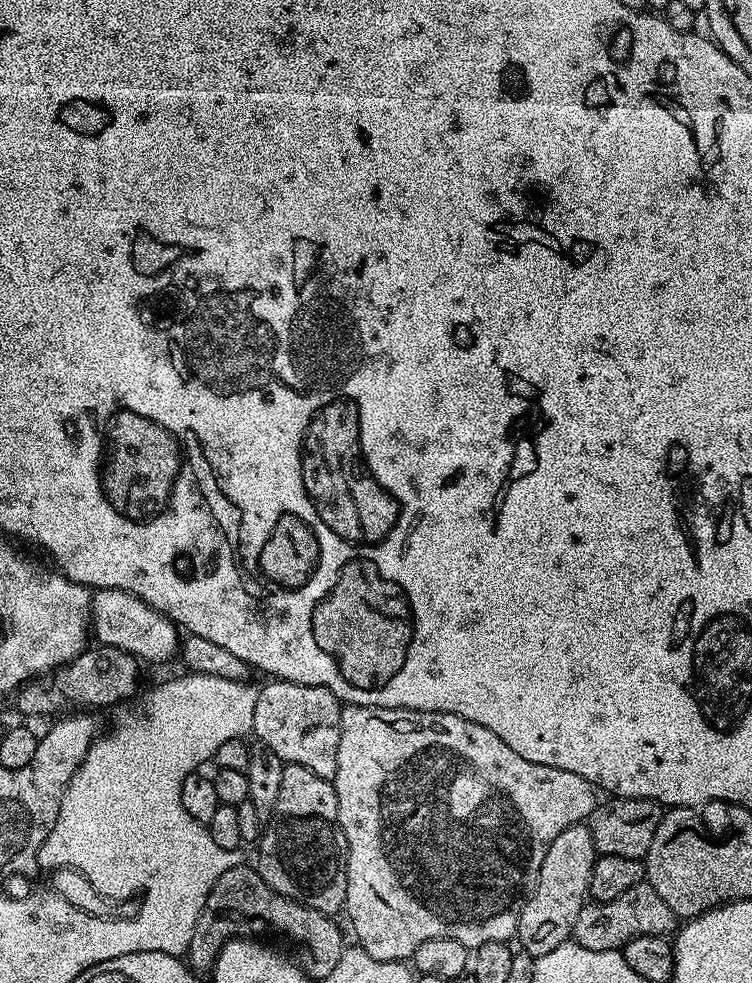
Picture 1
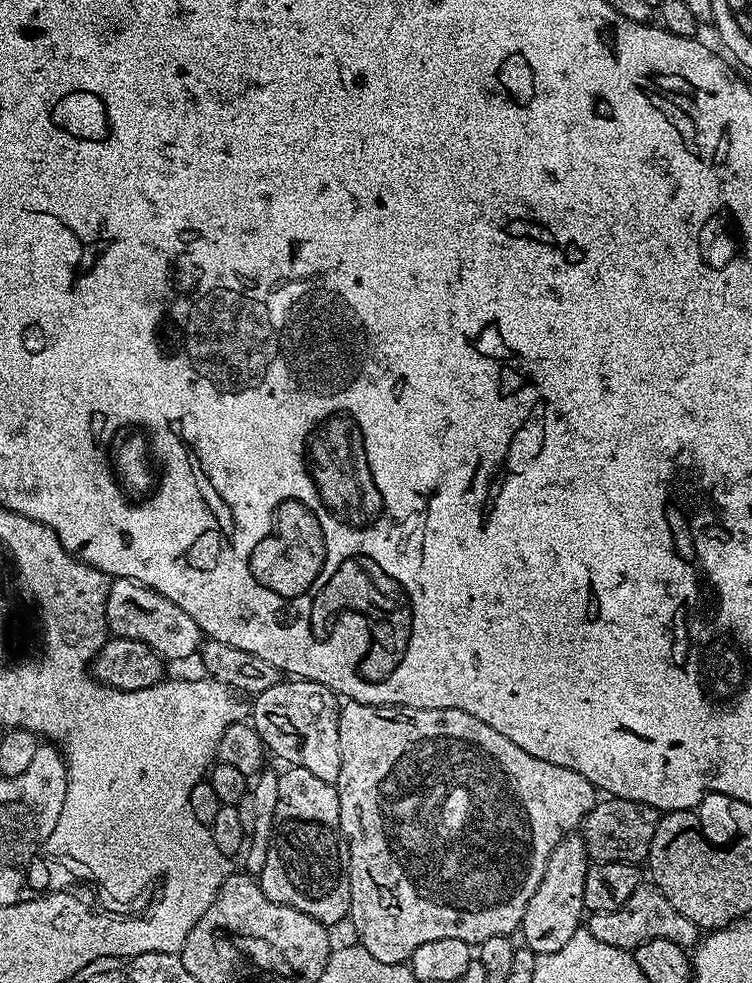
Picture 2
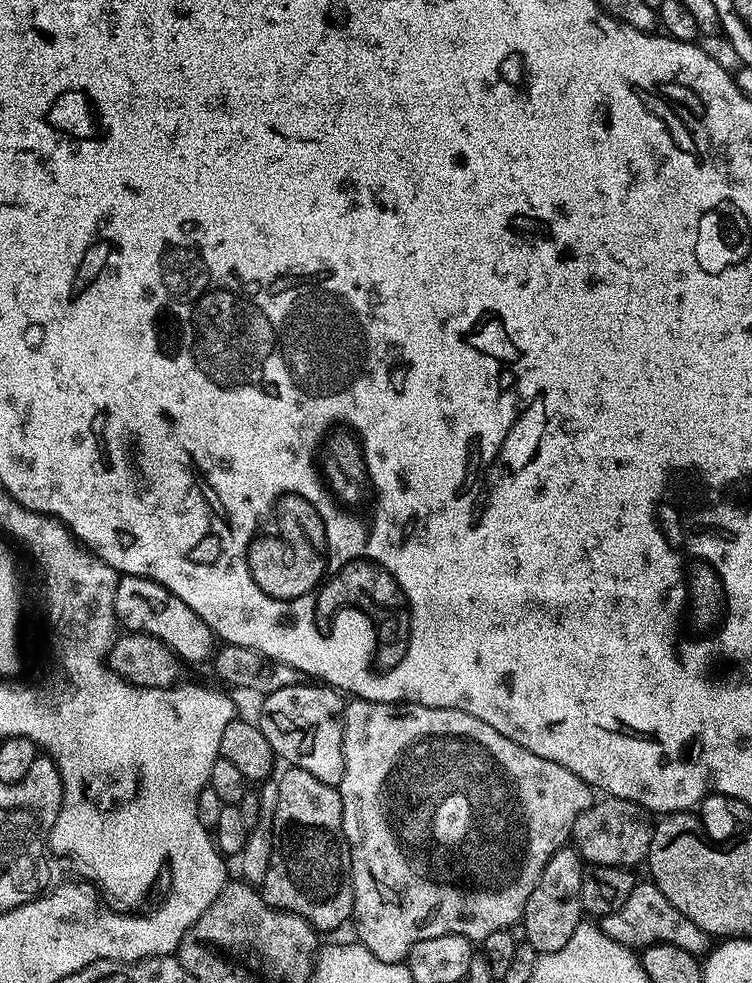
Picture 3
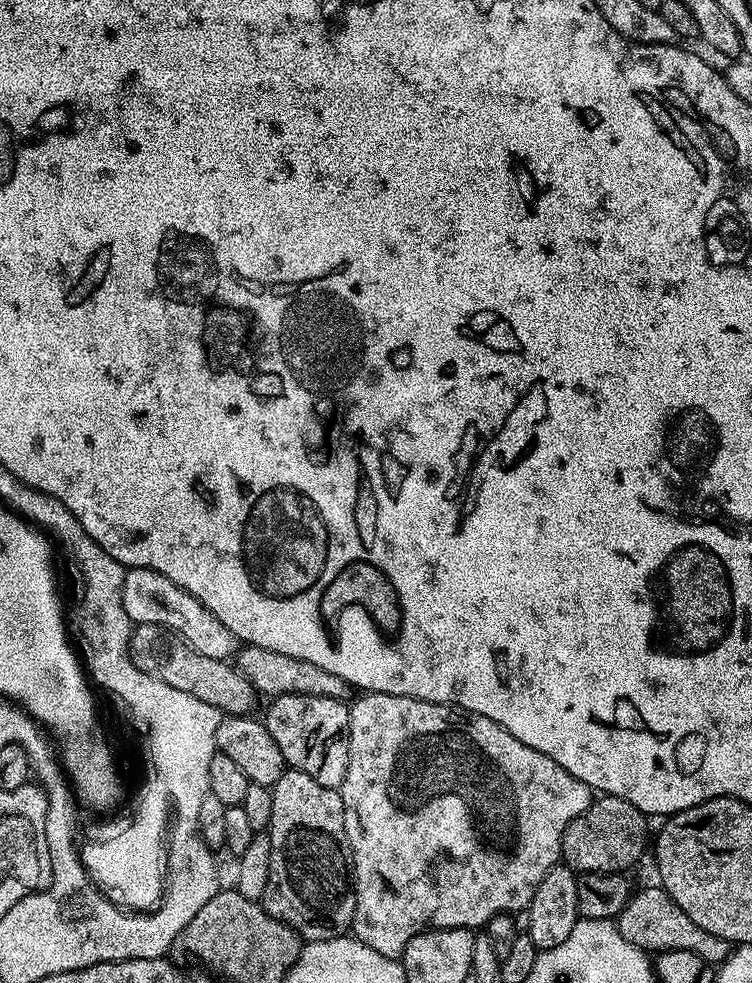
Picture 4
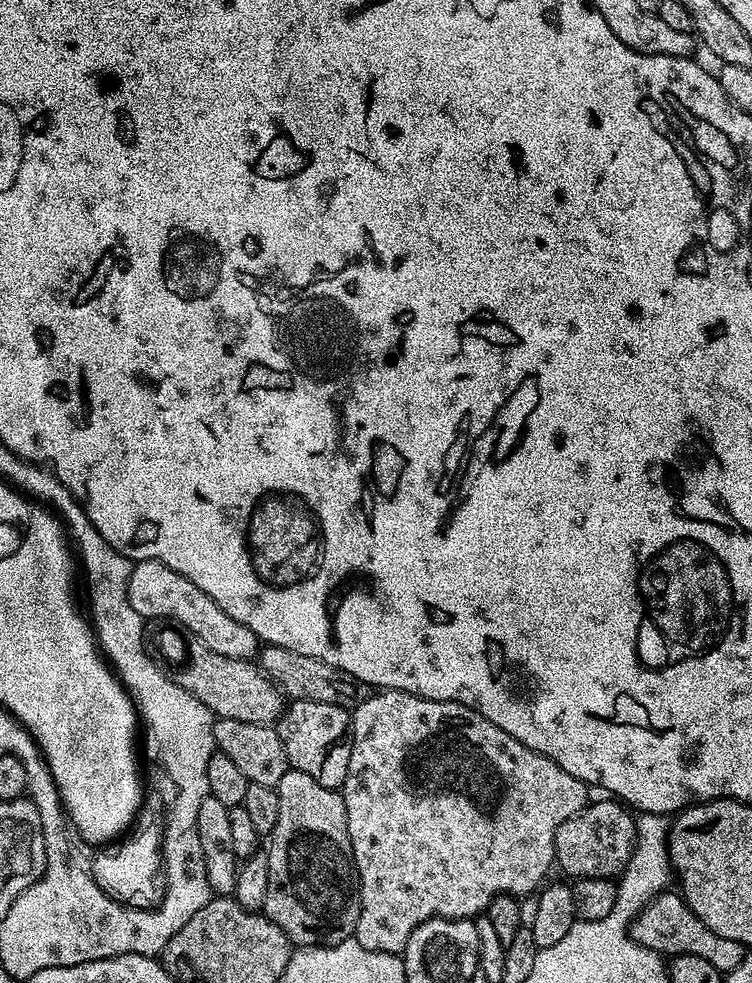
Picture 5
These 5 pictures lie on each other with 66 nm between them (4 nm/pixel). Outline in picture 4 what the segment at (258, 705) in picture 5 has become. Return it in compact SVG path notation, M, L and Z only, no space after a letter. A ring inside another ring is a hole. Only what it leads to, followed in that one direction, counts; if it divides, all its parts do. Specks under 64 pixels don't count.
M157 624L135 625L128 653L138 670L159 678L168 686L174 686L176 690L186 690L188 694L195 694L202 698L202 702L214 706L222 714L243 716L251 713L252 703L258 700L256 689L229 661L206 658L198 654L187 642Z

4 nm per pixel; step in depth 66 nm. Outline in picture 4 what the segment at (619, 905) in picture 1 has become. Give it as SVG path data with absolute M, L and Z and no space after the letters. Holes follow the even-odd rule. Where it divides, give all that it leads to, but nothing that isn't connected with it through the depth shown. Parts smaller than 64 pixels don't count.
M653 886L644 888L629 899L628 905L620 911L614 923L616 929L635 948L641 948L649 954L659 954L666 950L690 950L690 954L698 954L698 958L706 958L706 962L719 966L732 955L734 948L727 940L718 938L718 934L710 934L710 930L702 930L695 922L690 922L682 910L669 898L663 888Z

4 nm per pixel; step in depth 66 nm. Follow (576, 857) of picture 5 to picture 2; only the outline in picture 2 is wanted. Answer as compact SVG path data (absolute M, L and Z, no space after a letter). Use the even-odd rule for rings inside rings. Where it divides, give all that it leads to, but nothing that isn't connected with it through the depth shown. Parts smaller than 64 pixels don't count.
M604 798L595 804L590 814L586 814L584 823L578 829L578 835L584 839L584 849L588 852L589 861L597 864L626 862L640 866L647 861L657 819L657 809L648 804L637 800Z

